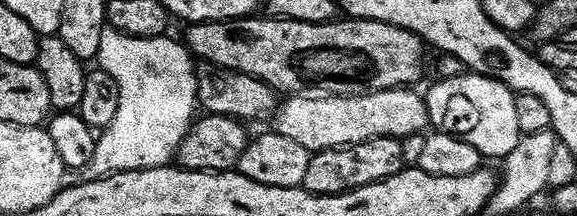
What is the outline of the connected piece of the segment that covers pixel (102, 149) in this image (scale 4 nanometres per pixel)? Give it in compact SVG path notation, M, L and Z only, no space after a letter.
M108 27L103 31L103 43L99 43L96 60L100 69L107 71L107 75L111 75L111 79L119 83L119 115L115 115L115 123L111 123L100 134L95 155L79 171L81 181L99 181L110 173L158 169L176 158L177 148L189 134L189 127L198 116L199 102L194 58L180 40L172 41L171 38L172 36L166 35L155 39L139 39Z

